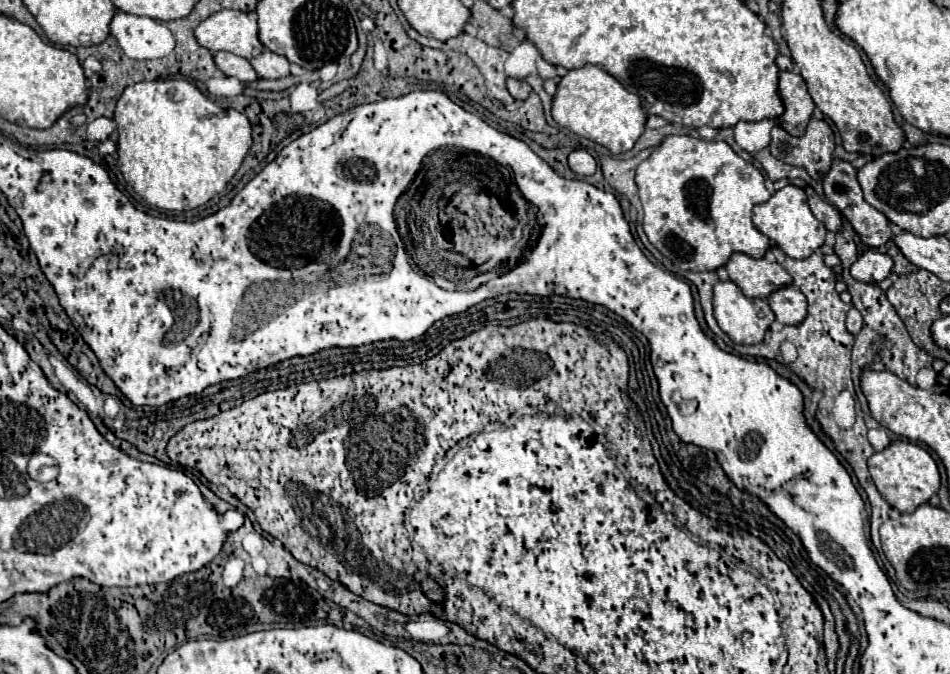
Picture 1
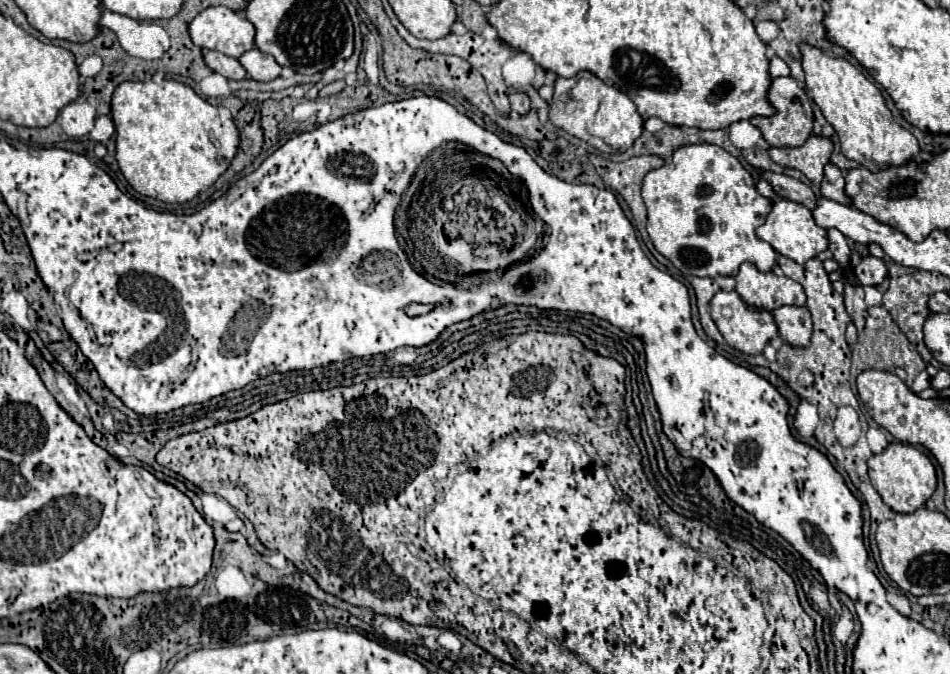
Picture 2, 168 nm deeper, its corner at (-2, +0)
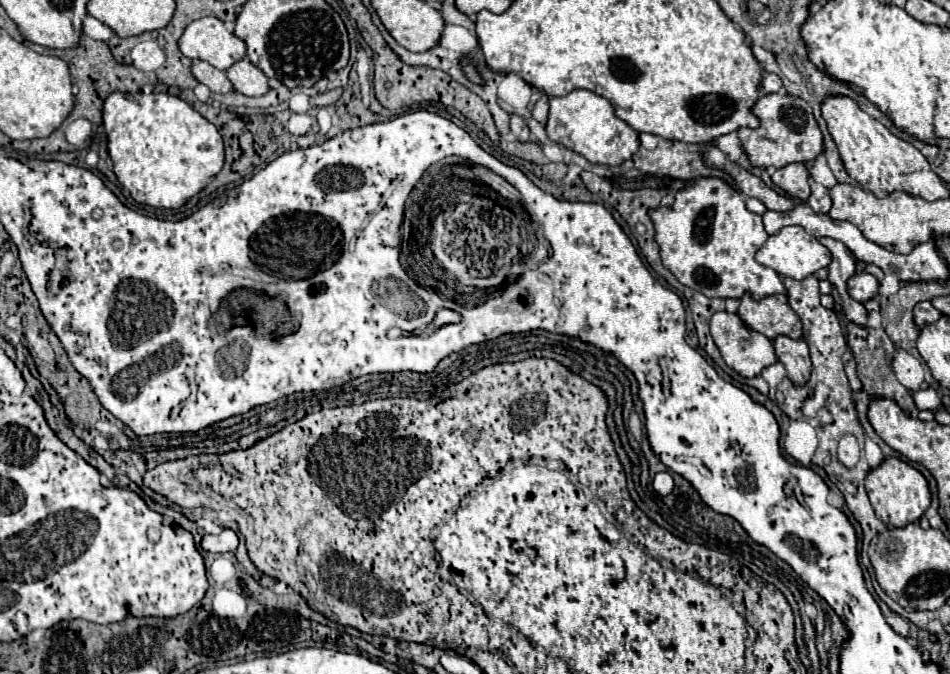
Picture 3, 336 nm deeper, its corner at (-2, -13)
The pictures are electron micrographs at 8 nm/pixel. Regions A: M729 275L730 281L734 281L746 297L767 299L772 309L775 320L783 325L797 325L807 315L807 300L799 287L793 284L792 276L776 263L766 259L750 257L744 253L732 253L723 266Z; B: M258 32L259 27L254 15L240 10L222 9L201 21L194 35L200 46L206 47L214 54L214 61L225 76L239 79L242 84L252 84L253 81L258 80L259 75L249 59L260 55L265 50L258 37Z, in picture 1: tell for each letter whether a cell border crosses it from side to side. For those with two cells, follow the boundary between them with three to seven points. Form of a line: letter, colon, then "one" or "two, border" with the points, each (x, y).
A: two, border (792, 284), (788, 283), (778, 286), (767, 298)
B: two, border (214, 54), (220, 50), (228, 50), (248, 59)

